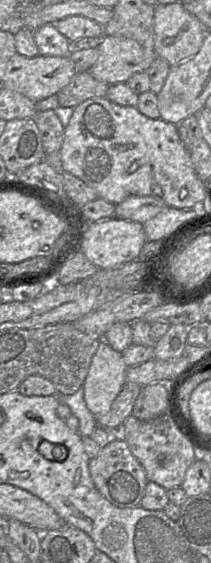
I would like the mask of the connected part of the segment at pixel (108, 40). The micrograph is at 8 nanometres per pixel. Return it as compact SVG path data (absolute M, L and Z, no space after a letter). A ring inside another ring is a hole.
M103 35L98 51L98 59L89 72L96 80L108 85L126 83L133 74L147 71L157 57L155 51L148 53L136 40L109 35Z

